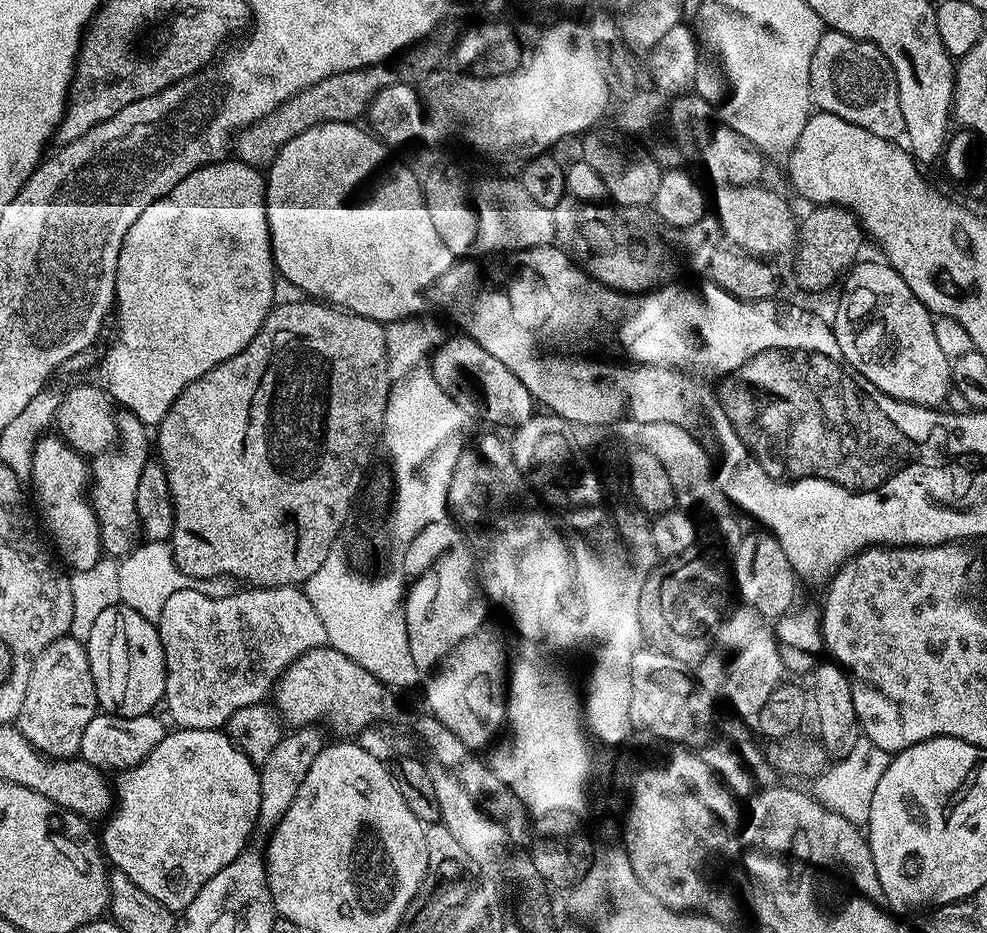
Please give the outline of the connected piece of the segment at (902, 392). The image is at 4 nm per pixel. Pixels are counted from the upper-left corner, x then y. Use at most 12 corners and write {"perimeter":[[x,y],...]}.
{"perimeter":[[887,262],[851,269],[844,361],[890,398],[940,408],[952,361]]}

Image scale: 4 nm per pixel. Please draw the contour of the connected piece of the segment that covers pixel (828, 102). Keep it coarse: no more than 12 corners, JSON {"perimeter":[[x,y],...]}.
{"perimeter":[[825,31],[815,107],[899,141],[896,69],[877,44]]}

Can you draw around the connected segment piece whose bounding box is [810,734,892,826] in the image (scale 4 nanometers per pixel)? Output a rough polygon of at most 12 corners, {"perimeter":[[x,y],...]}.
{"perimeter":[[862,734],[813,779],[832,813],[867,825],[891,753]]}

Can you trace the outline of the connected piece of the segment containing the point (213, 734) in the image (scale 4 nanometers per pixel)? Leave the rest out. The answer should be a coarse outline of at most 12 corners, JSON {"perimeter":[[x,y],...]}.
{"perimeter":[[176,728],[114,780],[103,855],[183,913],[249,847],[260,769]]}

